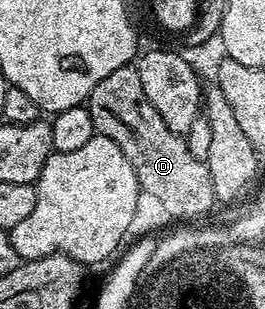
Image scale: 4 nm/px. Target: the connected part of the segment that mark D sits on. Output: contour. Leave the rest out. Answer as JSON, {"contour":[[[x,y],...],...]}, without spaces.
{"contour":[[[129,64],[103,77],[85,106],[91,113],[94,132],[115,141],[135,171],[138,188],[153,197],[177,221],[191,221],[216,204],[208,164],[187,149],[184,136],[168,129],[155,105],[147,98],[136,66]]]}

